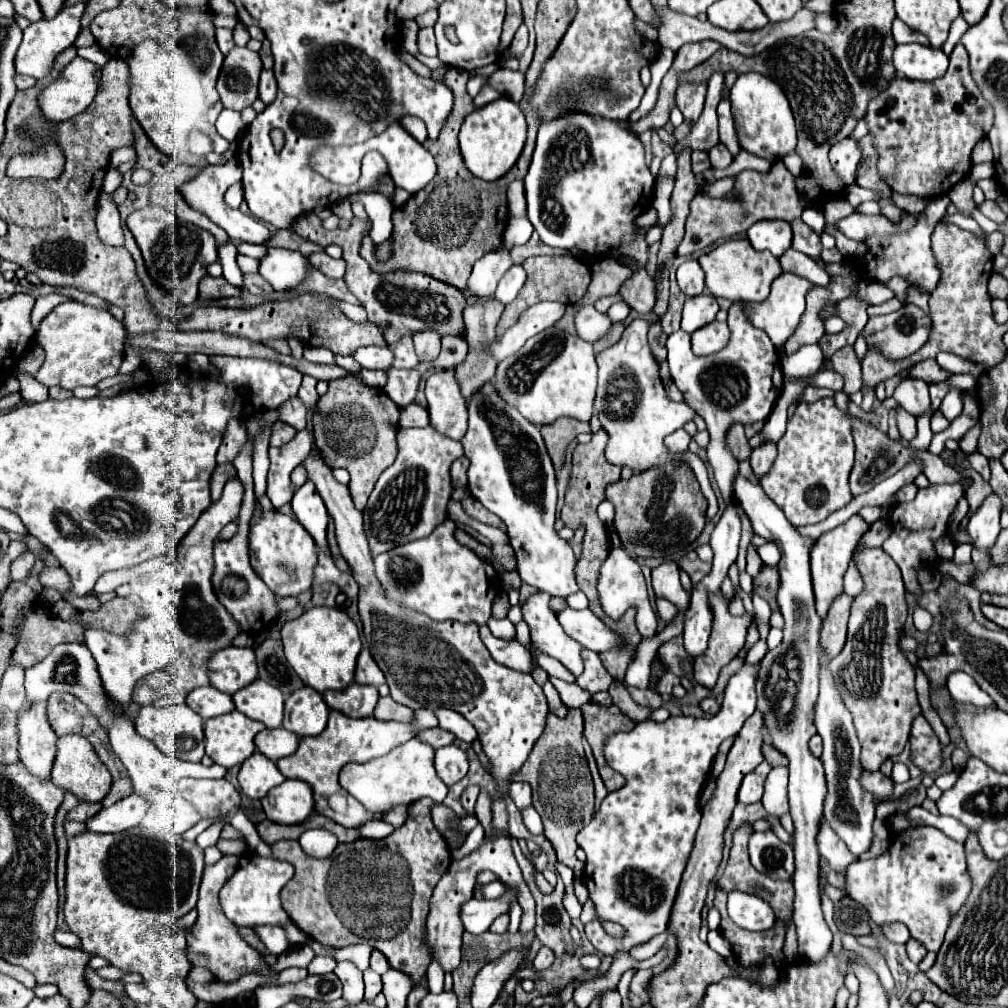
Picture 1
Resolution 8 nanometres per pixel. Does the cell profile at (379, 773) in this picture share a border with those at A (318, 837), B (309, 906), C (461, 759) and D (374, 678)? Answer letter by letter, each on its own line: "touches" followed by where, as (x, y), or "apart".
A: apart
B: touches (423, 797)
C: touches (437, 772)
D: apart

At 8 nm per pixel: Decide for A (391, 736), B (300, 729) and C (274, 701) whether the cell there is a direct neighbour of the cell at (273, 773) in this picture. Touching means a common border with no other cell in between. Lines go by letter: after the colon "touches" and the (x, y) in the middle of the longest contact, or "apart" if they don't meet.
A: touches (280, 771)
B: apart
C: apart

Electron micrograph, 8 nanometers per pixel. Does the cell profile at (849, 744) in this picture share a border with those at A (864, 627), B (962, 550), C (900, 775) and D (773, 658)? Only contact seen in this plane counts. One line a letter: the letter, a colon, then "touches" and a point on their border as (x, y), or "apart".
A: touches (847, 709)
B: apart
C: apart
D: touches (818, 693)

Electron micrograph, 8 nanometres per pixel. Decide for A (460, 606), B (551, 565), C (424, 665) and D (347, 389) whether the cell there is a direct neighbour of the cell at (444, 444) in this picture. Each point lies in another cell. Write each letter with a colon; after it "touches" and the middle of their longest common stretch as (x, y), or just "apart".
A: touches (411, 541)
B: touches (462, 447)
C: touches (366, 534)
D: touches (384, 469)

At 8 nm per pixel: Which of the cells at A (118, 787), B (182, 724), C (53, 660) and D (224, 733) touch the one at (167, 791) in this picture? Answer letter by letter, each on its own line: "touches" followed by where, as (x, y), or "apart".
A: touches (131, 783)
B: touches (157, 747)
C: touches (118, 720)
D: touches (221, 765)

